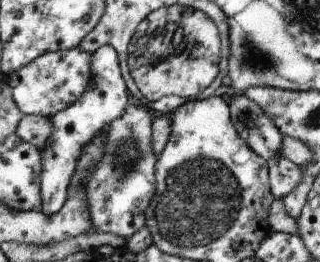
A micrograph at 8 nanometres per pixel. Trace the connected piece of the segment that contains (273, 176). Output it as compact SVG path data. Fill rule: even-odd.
M277 156L267 161L267 179L272 197L282 199L302 181L302 171L292 161Z

